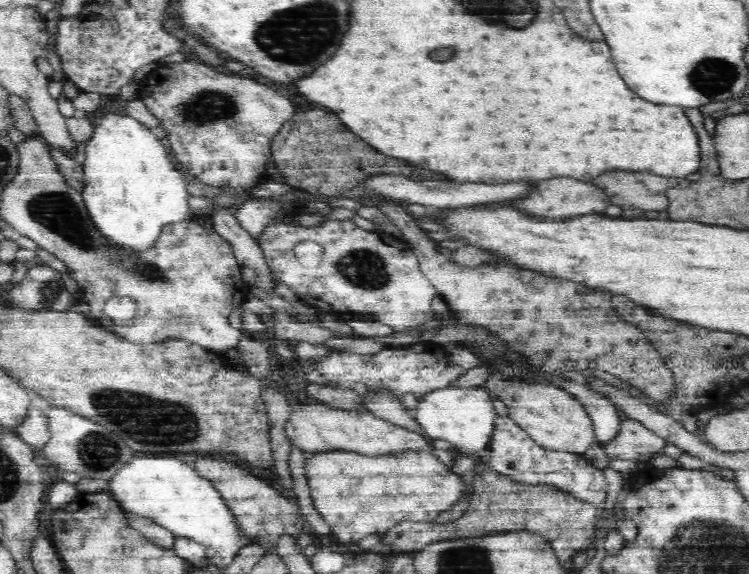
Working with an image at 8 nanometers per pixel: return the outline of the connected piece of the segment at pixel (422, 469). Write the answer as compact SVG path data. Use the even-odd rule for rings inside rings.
M331 447L330 450L318 450L312 451L312 458L306 459L306 476L308 476L308 484L310 487L311 497L313 505L316 510L324 517L324 520L330 525L330 533L336 534L340 541L357 542L359 539L366 535L375 533L376 535L382 534L382 531L388 530L394 522L398 522L399 519L414 518L421 520L435 520L440 512L447 510L455 502L457 502L462 495L462 481L460 478L452 473L448 466L446 466L436 455L430 451L422 450L410 450L409 447L406 450L396 451L379 451L378 454L360 454L361 451L356 450L344 450L343 448Z

